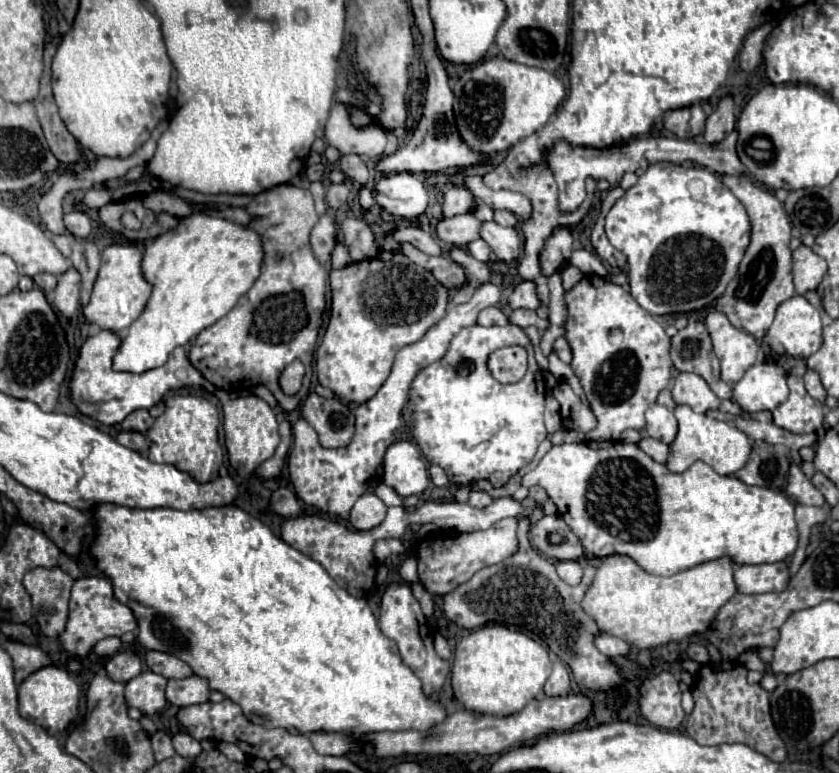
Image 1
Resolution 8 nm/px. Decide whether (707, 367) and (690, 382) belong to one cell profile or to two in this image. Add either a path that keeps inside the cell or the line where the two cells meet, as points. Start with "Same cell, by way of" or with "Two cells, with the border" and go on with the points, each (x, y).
Two cells, with the border (676, 372), (697, 373), (706, 380), (706, 383), (708, 383), (710, 389), (712, 389), (712, 391), (714, 391), (714, 393), (721, 400), (733, 400)

